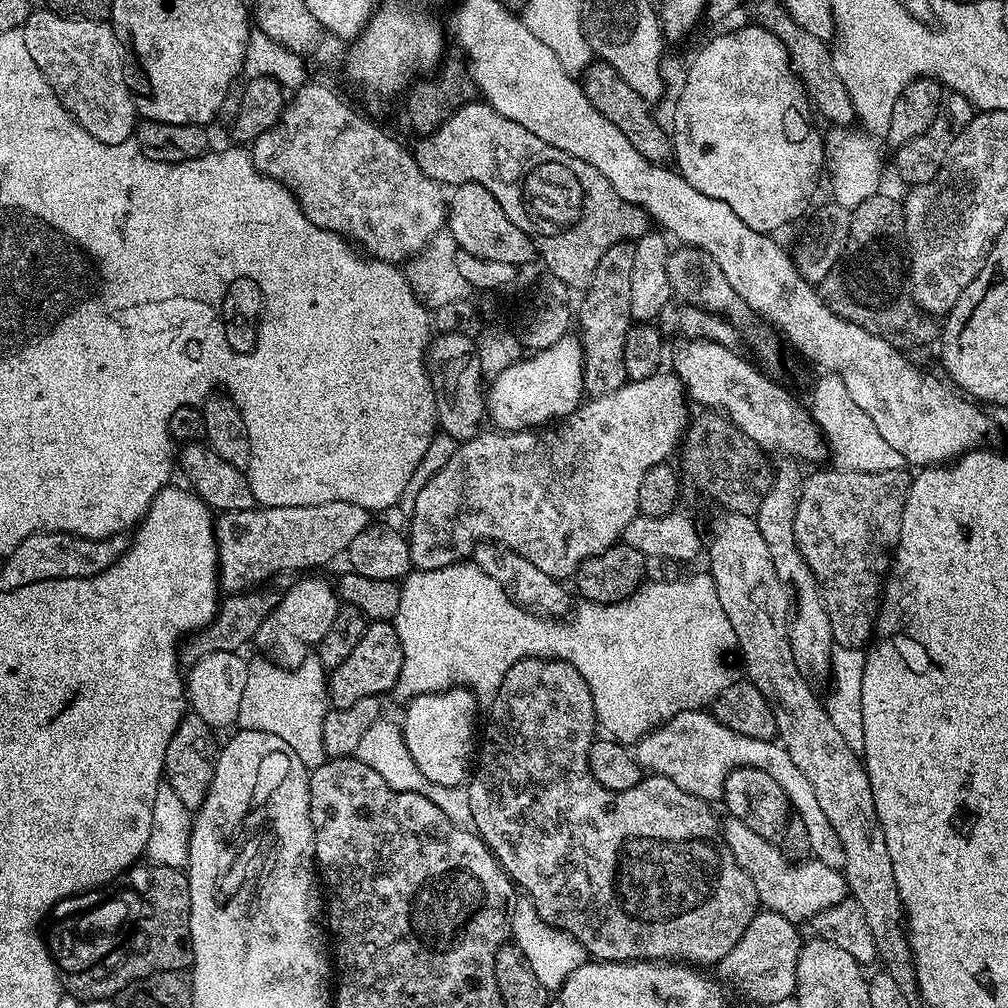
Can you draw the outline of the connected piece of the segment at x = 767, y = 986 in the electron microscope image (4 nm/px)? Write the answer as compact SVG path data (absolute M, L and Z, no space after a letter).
M761 910L746 926L746 934L721 958L718 965L719 979L733 984L744 996L749 996L756 1004L771 1006L774 1002L782 1002L782 998L790 998L796 990L796 975L800 961L801 929L782 914Z

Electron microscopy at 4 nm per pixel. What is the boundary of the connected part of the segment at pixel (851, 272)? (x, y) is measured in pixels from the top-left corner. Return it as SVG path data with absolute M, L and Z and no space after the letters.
M884 195L866 198L862 206L851 209L844 250L822 285L824 303L834 314L852 320L901 350L935 340L937 343L942 332L937 317L924 317L918 324L912 324L912 316L920 316L920 308L912 296L910 268L906 263L906 240L902 235L904 205L899 199Z

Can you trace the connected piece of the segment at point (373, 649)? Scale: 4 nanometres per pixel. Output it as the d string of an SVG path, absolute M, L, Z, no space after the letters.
M372 622L362 634L362 642L354 646L350 658L342 662L342 666L331 669L328 681L328 698L332 708L345 708L354 706L354 702L359 702L361 698L371 696L383 697L384 692L391 693L398 682L398 674L402 670L402 642L398 642L395 623L392 622Z

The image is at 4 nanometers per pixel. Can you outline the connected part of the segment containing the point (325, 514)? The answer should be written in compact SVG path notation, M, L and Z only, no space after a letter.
M326 502L322 506L257 506L250 510L221 512L214 523L216 549L220 555L220 585L225 593L239 594L255 589L263 580L279 572L296 572L299 568L320 570L316 568L330 563L335 556L343 557L354 538L369 528L370 513L367 508L354 506L354 502Z

